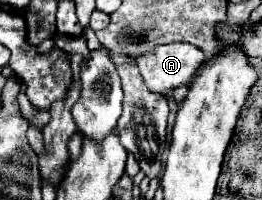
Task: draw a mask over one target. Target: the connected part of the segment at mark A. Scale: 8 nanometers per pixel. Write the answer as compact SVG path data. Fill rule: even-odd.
M189 42L155 46L135 58L139 72L151 92L167 94L177 86L187 86L203 62L203 52Z

